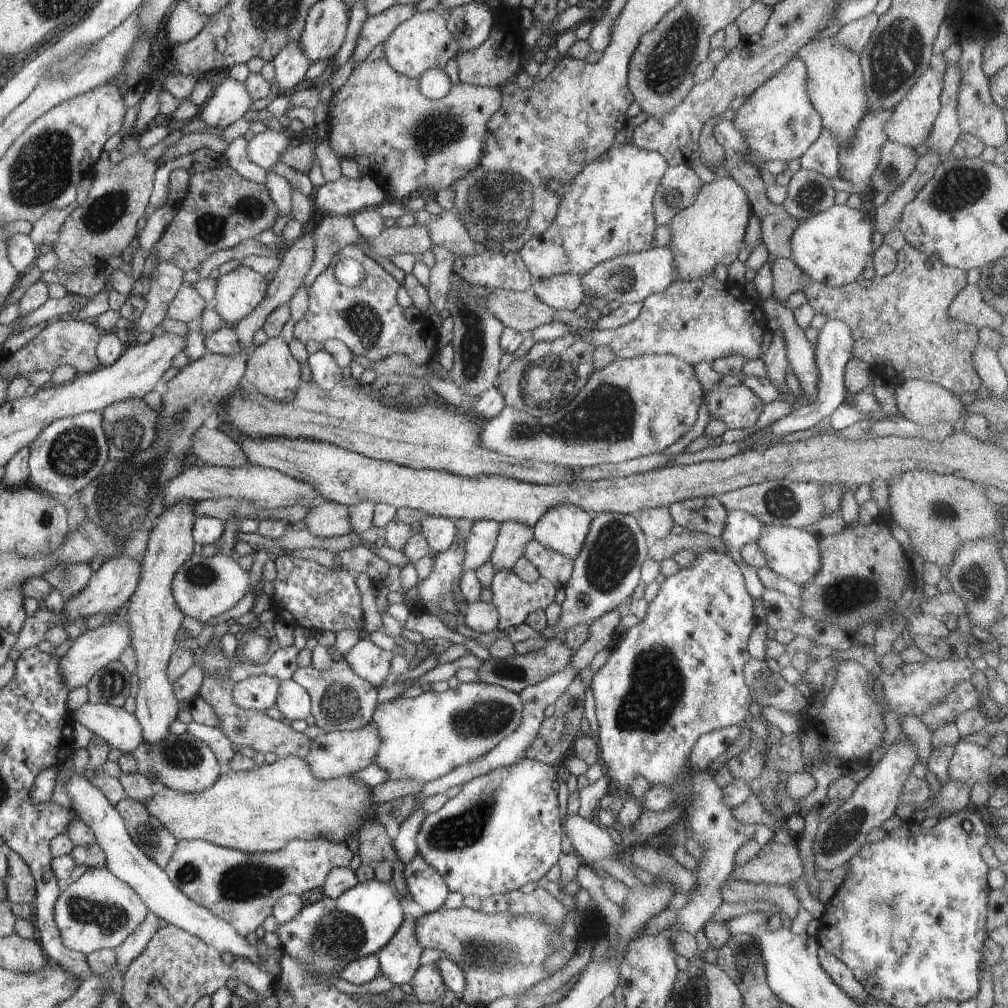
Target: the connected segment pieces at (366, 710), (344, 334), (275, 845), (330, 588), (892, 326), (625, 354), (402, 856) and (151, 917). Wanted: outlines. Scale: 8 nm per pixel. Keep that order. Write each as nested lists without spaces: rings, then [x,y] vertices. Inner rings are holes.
[[[336,645],[329,646],[327,649],[332,657],[332,666],[328,670],[318,670],[312,665],[298,667],[292,678],[311,696],[311,714],[316,720],[315,725],[320,728],[320,732],[329,733],[353,731],[372,723],[376,704],[378,704],[376,696],[379,687],[360,678],[356,671],[350,668],[345,654],[342,654]]]
[[[358,244],[345,246],[339,250],[335,259],[332,259],[330,266],[323,270],[322,274],[318,275],[318,278],[315,278],[315,281],[309,286],[308,312],[306,312],[302,320],[296,322],[293,338],[303,344],[310,341],[324,344],[326,340],[336,338],[336,340],[342,340],[348,346],[352,355],[355,354],[361,359],[376,361],[384,360],[392,356],[392,354],[404,354],[418,366],[422,366],[422,364],[428,365],[438,350],[438,328],[433,325],[430,319],[422,315],[415,317],[413,320],[404,318],[404,308],[396,301],[396,292],[398,292],[401,285],[377,261],[368,257]],[[342,259],[357,260],[365,268],[364,280],[358,286],[347,287],[340,281],[334,280],[336,261],[341,261]]]
[[[288,755],[278,758],[274,763],[249,771],[234,772],[228,768],[221,773],[212,786],[199,793],[178,792],[158,784],[154,796],[145,800],[143,805],[178,841],[202,839],[221,847],[258,854],[262,851],[270,852],[281,849],[287,842],[294,839],[325,838],[330,842],[347,843],[348,832],[359,832],[358,827],[362,824],[362,820],[376,819],[374,811],[377,805],[371,802],[370,789],[353,776],[328,780],[316,778],[304,759]]]
[[[280,555],[275,559],[277,576],[273,581],[273,595],[271,601],[275,616],[287,625],[300,626],[312,632],[352,629],[362,631],[364,626],[364,611],[362,610],[361,595],[356,585],[356,575],[346,568],[330,570],[311,559],[299,559],[290,555]]]
[[[906,244],[897,252],[896,268],[889,275],[876,275],[872,279],[852,281],[841,287],[811,280],[803,291],[807,304],[816,314],[828,320],[844,321],[851,328],[854,339],[852,357],[877,365],[880,374],[895,384],[908,379],[920,379],[948,389],[960,399],[964,394],[976,393],[981,385],[980,377],[973,367],[974,351],[979,344],[978,330],[974,325],[956,322],[949,313],[954,297],[968,284],[966,273]]]
[[[715,276],[694,281],[672,283],[661,293],[647,296],[640,314],[628,324],[615,329],[583,329],[570,323],[544,323],[530,332],[538,341],[551,341],[564,335],[577,335],[595,347],[610,347],[619,359],[630,360],[644,355],[672,355],[693,367],[704,360],[712,362],[728,355],[741,354],[746,361],[762,358],[762,336],[768,331],[767,320],[758,305],[743,287],[722,282]],[[760,356],[760,357],[759,357]]]
[[[423,808],[420,811],[414,811],[405,819],[399,827],[396,838],[391,842],[398,860],[405,866],[417,855],[417,840],[419,826],[427,815]]]
[[[152,913],[148,914],[145,922],[126,941],[116,948],[117,970],[125,973],[127,968],[134,962],[137,956],[147,947],[148,941],[160,928],[158,917]]]

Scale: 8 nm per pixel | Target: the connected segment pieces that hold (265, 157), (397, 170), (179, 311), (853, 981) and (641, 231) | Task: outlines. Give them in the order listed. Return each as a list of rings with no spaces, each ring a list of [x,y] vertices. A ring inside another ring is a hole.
[[[267,129],[263,133],[255,134],[251,140],[247,141],[246,156],[250,162],[254,162],[268,171],[279,161],[280,153],[284,152],[290,144],[297,143],[286,138],[284,131],[278,133]]]
[[[385,44],[374,50],[353,68],[346,83],[336,91],[327,112],[330,148],[336,156],[344,158],[368,158],[370,170],[367,178],[374,179],[385,192],[387,201],[405,201],[414,196],[435,196],[439,190],[448,188],[454,181],[465,177],[478,166],[484,141],[487,137],[487,122],[502,106],[502,95],[496,87],[481,87],[458,82],[451,84],[446,96],[429,99],[420,90],[417,80],[398,74],[386,60]]]
[[[184,284],[170,303],[167,310],[167,318],[182,320],[188,324],[198,320],[207,310],[206,301],[198,294],[192,284]]]
[[[819,946],[818,958],[820,966],[830,975],[830,978],[837,984],[851,999],[863,1005],[867,1002],[869,994],[858,982],[854,973],[842,961],[834,955],[827,953]]]
[[[630,141],[610,147],[596,160],[589,162],[571,181],[558,180],[556,185],[552,185],[553,192],[559,196],[554,222],[548,230],[531,238],[519,250],[532,278],[546,278],[560,273],[580,276],[598,263],[650,249],[657,226],[653,200],[668,167],[667,160],[659,152],[637,147]]]

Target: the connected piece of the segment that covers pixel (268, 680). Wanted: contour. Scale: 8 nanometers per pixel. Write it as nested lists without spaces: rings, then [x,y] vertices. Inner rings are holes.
[[[268,676],[246,677],[233,686],[235,703],[249,711],[265,711],[277,702],[281,681]]]

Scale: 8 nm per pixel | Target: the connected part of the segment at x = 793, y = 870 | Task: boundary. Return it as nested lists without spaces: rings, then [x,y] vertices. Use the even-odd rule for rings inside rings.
[[[767,842],[745,865],[734,869],[732,877],[753,883],[792,883],[802,876],[804,864],[796,842],[785,845]]]

